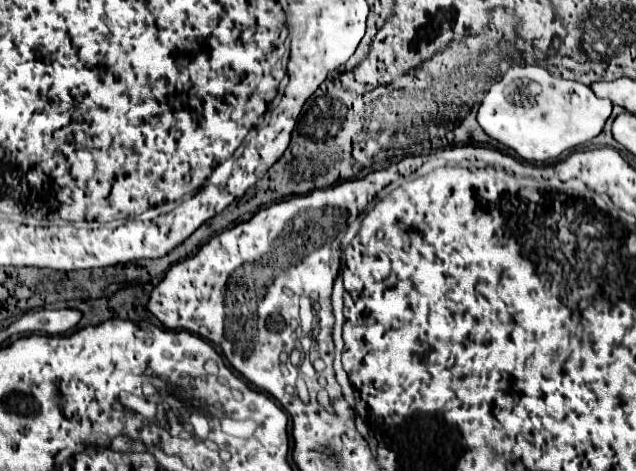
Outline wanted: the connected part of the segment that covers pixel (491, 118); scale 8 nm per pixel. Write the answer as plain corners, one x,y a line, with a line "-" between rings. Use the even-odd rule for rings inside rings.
513,66
483,98
477,122
491,138
513,148
523,160
545,162
595,138
609,114
611,100
597,98
589,86
555,78
541,66

